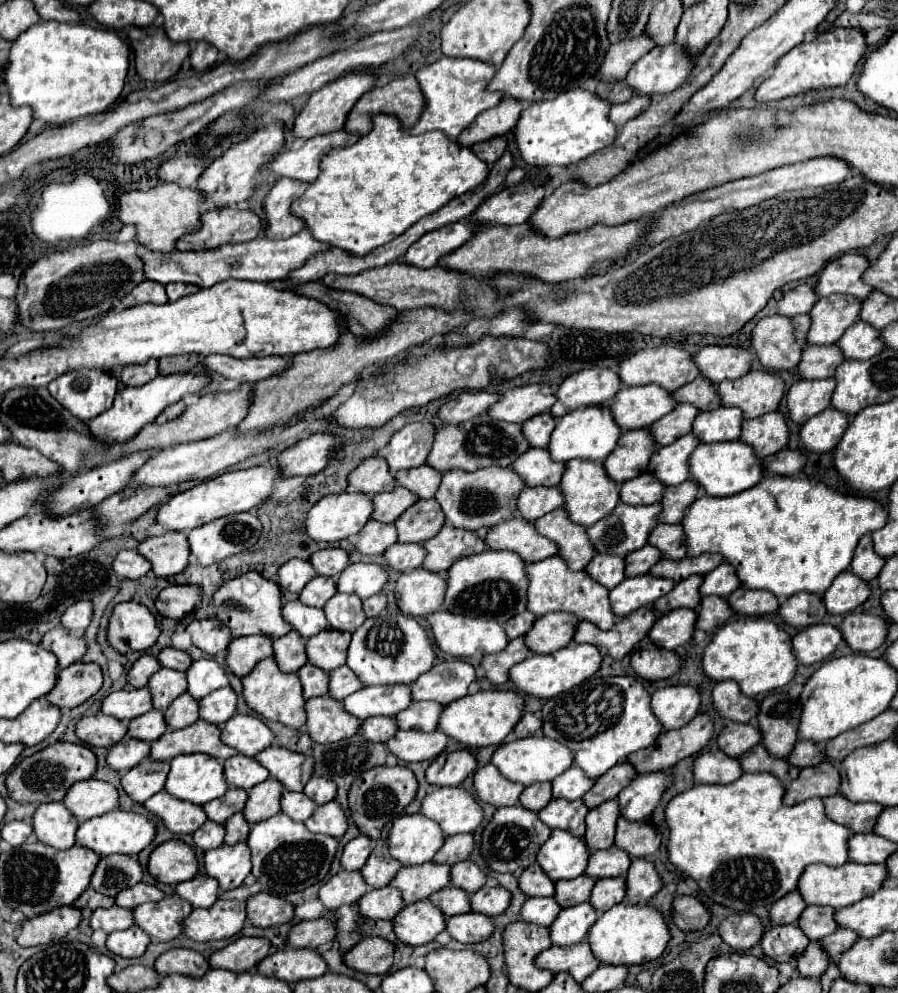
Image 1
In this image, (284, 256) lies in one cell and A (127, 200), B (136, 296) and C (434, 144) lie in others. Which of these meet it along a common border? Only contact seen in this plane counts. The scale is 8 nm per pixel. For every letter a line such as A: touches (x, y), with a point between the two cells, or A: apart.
A: touches (156, 250)
B: touches (156, 281)
C: touches (317, 239)

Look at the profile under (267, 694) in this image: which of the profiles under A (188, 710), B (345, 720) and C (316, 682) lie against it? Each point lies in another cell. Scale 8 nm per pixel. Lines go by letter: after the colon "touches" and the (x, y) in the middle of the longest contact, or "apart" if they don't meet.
A: apart
B: touches (305, 713)
C: touches (301, 686)

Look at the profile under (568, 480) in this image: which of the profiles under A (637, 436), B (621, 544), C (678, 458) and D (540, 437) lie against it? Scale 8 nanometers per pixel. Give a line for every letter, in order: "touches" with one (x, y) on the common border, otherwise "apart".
A: touches (607, 474)
B: touches (604, 516)
C: apart
D: apart

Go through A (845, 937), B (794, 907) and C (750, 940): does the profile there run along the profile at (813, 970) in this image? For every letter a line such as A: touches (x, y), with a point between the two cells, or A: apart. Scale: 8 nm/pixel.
A: touches (823, 950)
B: apart
C: apart

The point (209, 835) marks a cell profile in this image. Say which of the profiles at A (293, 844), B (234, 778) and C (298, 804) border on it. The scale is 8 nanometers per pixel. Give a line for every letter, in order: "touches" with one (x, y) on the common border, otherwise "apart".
A: apart
B: apart
C: apart

